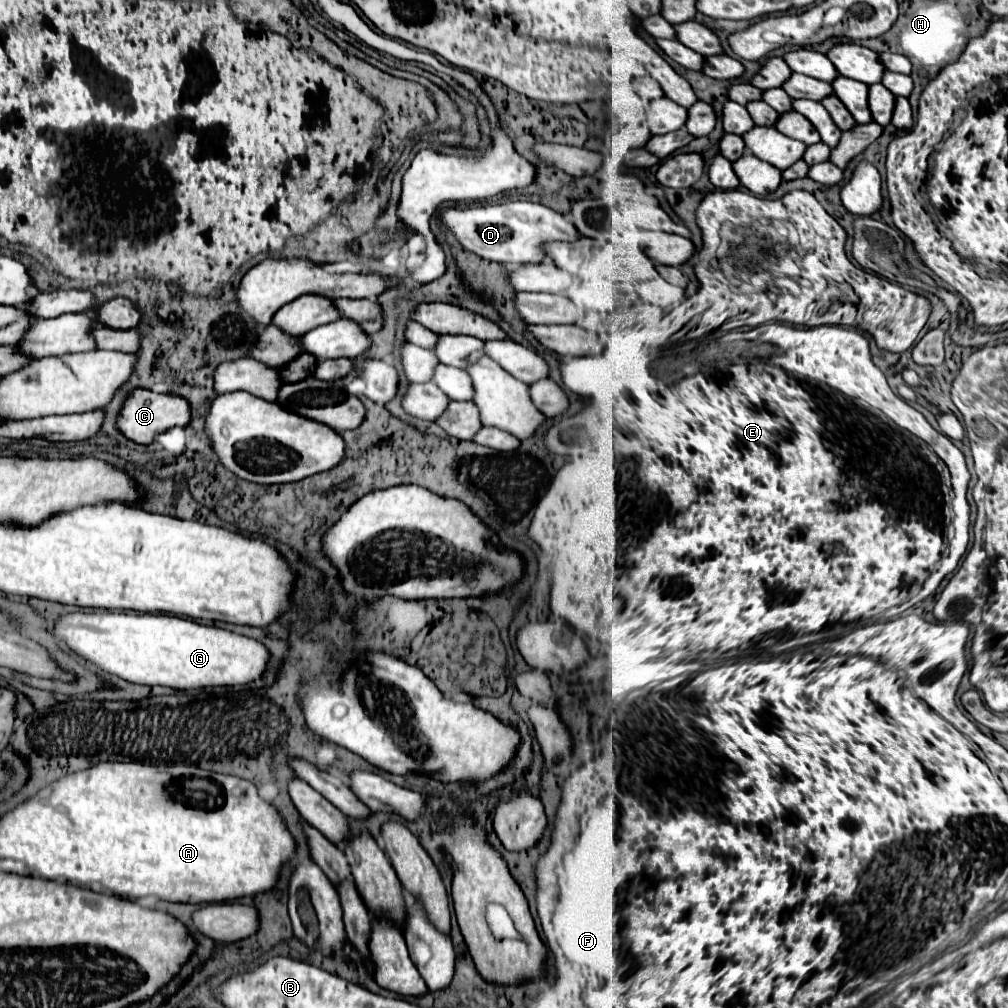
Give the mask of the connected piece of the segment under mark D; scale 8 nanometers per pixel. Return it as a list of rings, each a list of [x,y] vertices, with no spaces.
[[[506,201],[498,205],[458,209],[452,207],[442,215],[444,225],[456,235],[464,249],[498,263],[524,265],[524,263],[546,263],[550,261],[544,251],[546,243],[552,241],[578,241],[580,233],[572,221],[562,213],[532,201]]]

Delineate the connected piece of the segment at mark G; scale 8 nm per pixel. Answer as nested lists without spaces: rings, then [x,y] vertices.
[[[94,611],[94,613],[70,613],[58,619],[52,633],[64,641],[74,653],[96,663],[102,671],[114,673],[130,683],[140,685],[164,685],[180,691],[204,689],[204,687],[234,687],[262,679],[270,661],[270,651],[256,639],[220,629],[200,625],[190,619],[162,613],[130,613],[130,611]]]

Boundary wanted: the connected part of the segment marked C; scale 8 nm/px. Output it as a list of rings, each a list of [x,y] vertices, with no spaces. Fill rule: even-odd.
[[[136,389],[122,407],[122,415],[118,417],[118,429],[132,439],[134,443],[152,443],[156,435],[172,429],[186,427],[190,423],[190,403],[180,395],[162,395],[146,389]]]

